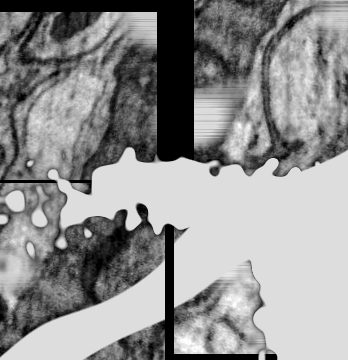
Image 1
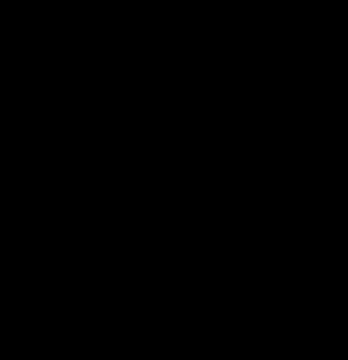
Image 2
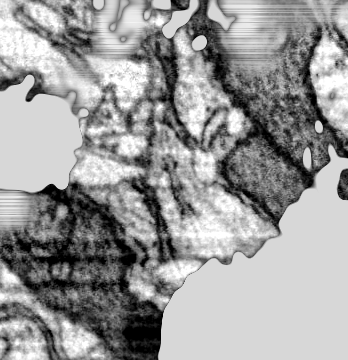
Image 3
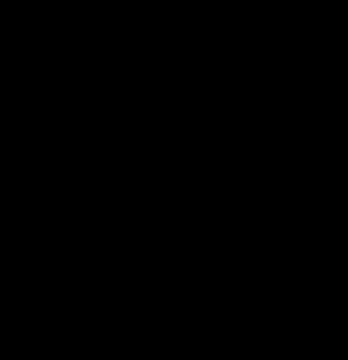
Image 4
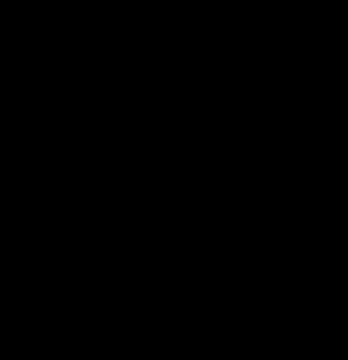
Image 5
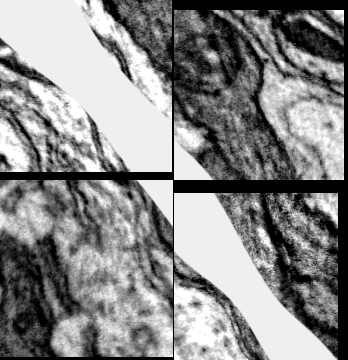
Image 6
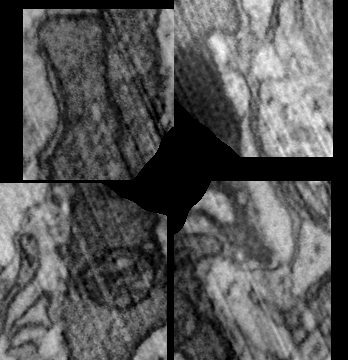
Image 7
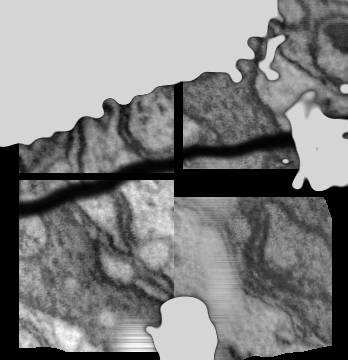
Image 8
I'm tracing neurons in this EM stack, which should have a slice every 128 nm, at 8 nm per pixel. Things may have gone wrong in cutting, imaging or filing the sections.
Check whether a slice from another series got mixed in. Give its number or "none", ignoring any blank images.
none

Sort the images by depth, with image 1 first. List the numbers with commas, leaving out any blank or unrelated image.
1, 6, 8, 3, 7

